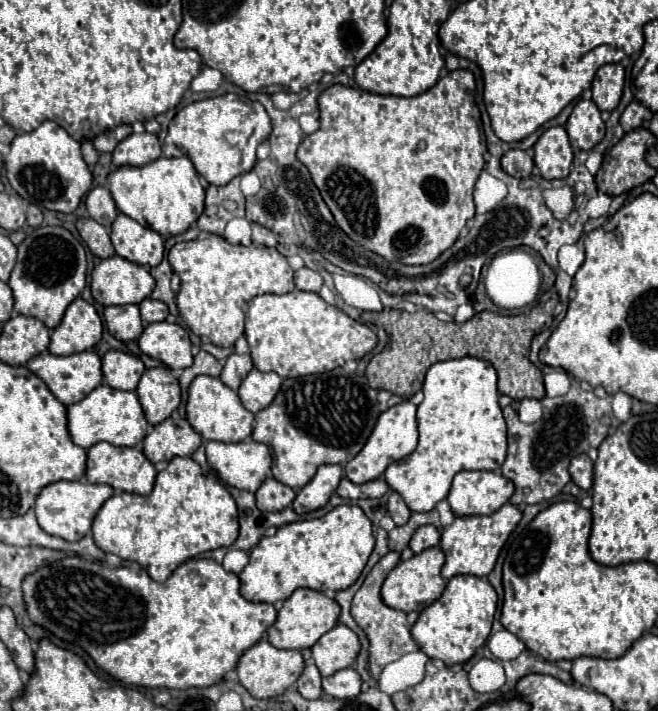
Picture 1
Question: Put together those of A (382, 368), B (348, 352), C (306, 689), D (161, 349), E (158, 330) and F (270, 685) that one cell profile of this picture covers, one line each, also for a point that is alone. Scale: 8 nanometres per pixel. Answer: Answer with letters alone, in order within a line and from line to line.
A
B
C
D E
F

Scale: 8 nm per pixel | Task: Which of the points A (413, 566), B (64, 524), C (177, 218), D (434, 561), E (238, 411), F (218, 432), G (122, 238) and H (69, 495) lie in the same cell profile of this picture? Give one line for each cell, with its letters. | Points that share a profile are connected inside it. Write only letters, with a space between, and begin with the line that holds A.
A D
B H
C
E F
G

